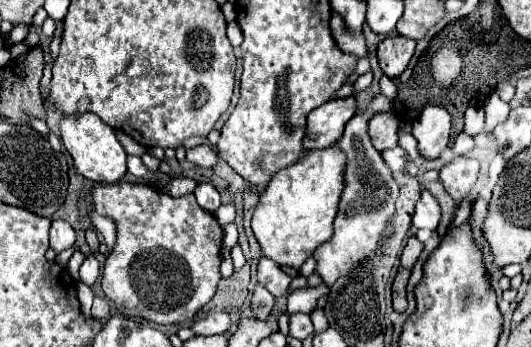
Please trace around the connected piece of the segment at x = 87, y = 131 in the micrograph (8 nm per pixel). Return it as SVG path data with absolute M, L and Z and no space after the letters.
M85 113L79 117L75 115L63 117L59 129L61 129L61 141L65 149L71 153L77 173L99 183L117 183L123 179L123 175L127 173L127 153L117 141L115 131L107 123L103 123L97 115Z

